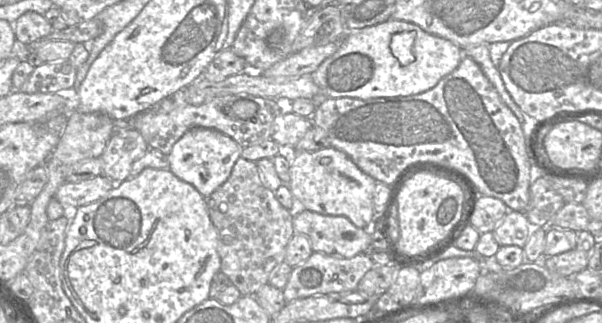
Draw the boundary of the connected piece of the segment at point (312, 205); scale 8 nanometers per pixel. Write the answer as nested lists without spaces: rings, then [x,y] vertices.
[[[334,147],[291,153],[288,186],[292,195],[307,210],[323,215],[345,216],[355,226],[370,229],[375,220],[373,197],[376,184],[375,179],[364,173],[344,152]]]

